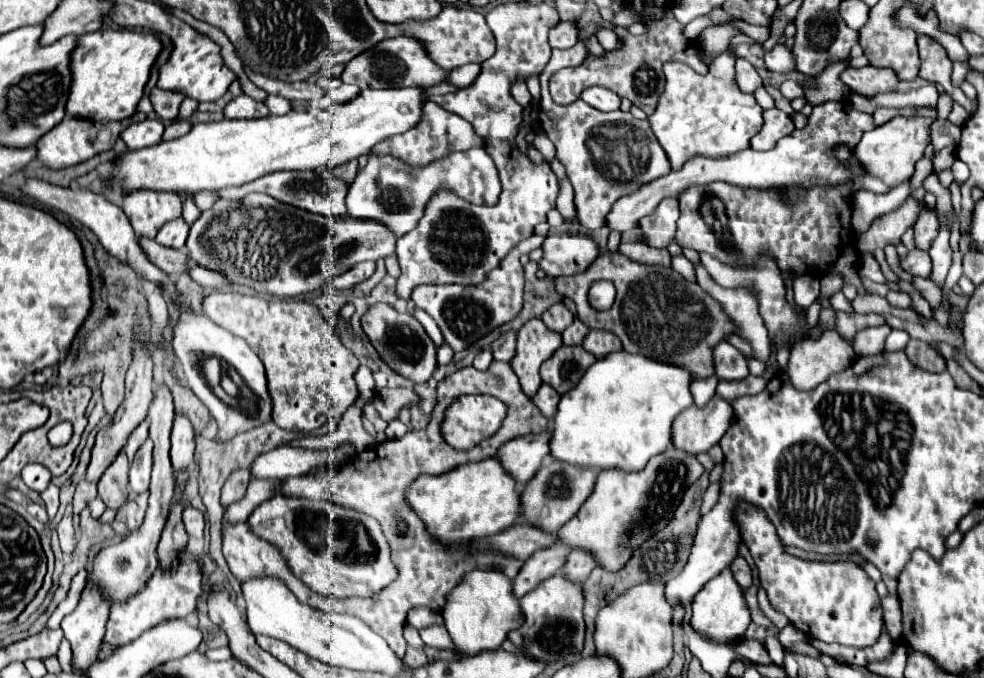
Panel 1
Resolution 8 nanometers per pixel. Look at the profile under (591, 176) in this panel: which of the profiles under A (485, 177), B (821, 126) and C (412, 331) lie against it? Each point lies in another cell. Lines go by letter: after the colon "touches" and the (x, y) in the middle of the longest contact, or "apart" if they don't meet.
A: apart
B: touches (633, 192)
C: apart

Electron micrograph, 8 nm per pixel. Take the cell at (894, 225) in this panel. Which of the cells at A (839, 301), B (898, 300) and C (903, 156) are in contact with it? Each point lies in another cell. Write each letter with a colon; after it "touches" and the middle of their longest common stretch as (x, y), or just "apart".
A: apart
B: apart
C: apart

